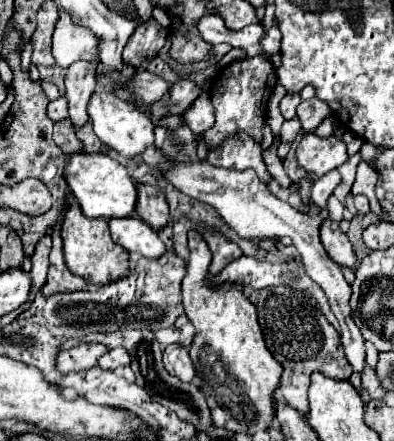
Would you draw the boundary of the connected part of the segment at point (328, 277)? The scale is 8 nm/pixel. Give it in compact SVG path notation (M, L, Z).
M150 146L150 150L146 150L146 154L142 154L144 162L150 166L158 166L166 180L170 184L174 184L180 192L184 192L186 196L200 200L204 204L210 204L216 208L216 212L226 220L226 224L230 228L234 228L242 238L252 240L252 238L282 238L288 236L292 238L296 250L300 252L301 262L306 270L306 274L326 292L330 308L340 324L340 336L342 336L342 346L346 352L346 360L350 362L350 366L354 368L354 372L362 372L366 366L366 350L364 350L364 338L360 334L360 328L354 324L352 320L352 308L350 308L350 296L352 296L352 288L350 284L344 280L342 270L338 264L334 264L330 260L330 256L326 254L322 242L320 242L320 224L328 218L326 210L322 210L318 216L308 216L302 214L298 210L294 210L290 204L278 200L270 188L256 176L254 170L226 170L226 168L216 168L208 162L188 162L188 164L172 164L168 162L160 150L156 150L154 146Z

